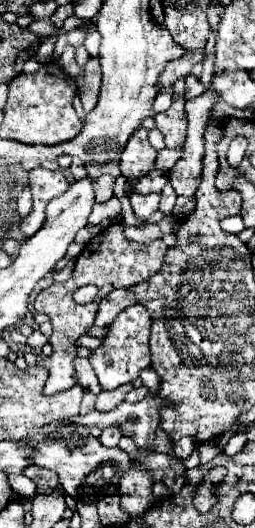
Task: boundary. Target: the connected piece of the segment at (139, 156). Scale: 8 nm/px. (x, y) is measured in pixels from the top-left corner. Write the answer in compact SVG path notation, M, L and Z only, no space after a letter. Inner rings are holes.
M137 129L129 139L125 151L121 153L121 161L119 161L121 175L127 179L127 183L131 183L129 189L135 187L135 181L139 181L139 177L155 169L155 159L157 159L157 151L151 147L147 139L147 131Z

